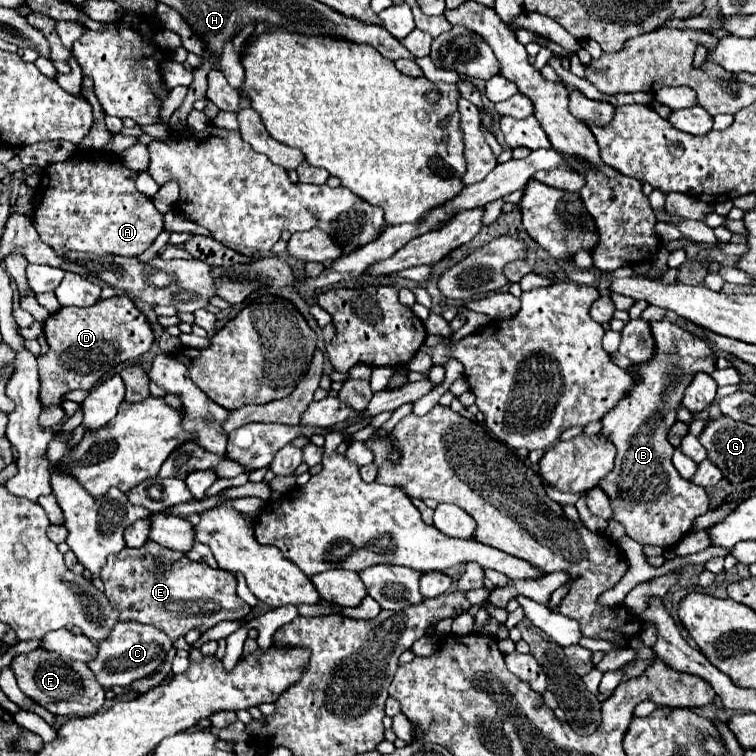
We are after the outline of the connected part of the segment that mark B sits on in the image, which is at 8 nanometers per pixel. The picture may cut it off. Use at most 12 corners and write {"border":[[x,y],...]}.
{"border":[[652,321],[656,359],[602,419],[600,481],[640,545],[672,549],[708,511],[666,435],[704,339]]}

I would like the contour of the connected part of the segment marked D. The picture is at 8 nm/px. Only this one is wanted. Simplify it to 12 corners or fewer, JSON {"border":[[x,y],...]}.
{"border":[[128,295],[44,321],[40,403],[152,347]]}

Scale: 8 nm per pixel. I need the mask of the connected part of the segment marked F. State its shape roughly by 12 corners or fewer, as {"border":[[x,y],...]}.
{"border":[[14,657],[18,687],[54,715],[92,715],[104,689],[86,663]]}

